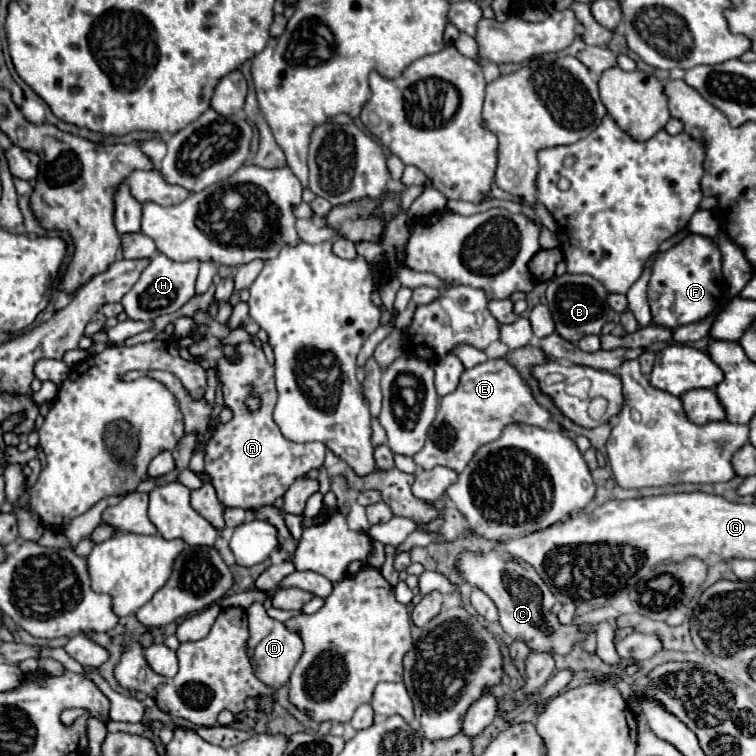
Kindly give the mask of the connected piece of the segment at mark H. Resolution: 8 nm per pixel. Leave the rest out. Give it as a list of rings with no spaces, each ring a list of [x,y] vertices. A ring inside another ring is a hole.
[[[158,253],[150,259],[150,265],[142,271],[140,279],[134,283],[134,287],[124,295],[122,307],[130,319],[156,319],[158,315],[172,315],[176,309],[180,309],[192,295],[194,295],[194,283],[198,275],[200,263],[196,261],[172,261],[166,255]]]

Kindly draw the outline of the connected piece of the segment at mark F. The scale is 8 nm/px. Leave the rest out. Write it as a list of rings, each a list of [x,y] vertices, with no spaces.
[[[688,235],[684,241],[680,241],[666,253],[658,253],[652,263],[652,275],[648,281],[648,303],[650,303],[654,325],[676,329],[680,325],[688,325],[708,317],[722,297],[722,285],[724,285],[724,277],[720,269],[718,245],[712,239],[700,239],[700,235]]]

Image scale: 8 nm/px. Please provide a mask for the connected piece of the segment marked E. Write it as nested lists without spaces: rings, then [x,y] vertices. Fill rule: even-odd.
[[[488,359],[486,363],[466,369],[460,377],[458,389],[440,399],[436,419],[428,429],[426,445],[413,459],[422,469],[442,465],[460,473],[470,463],[474,453],[482,445],[496,441],[510,423],[528,423],[546,429],[554,421],[552,413],[536,403],[532,389],[524,383],[512,363],[506,359]]]

